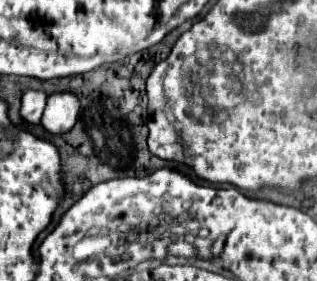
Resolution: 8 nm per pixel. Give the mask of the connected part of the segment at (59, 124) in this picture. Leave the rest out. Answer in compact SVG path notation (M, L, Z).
M72 92L52 94L48 96L48 104L42 114L42 126L50 134L70 132L78 120L78 110L80 110L80 100Z

